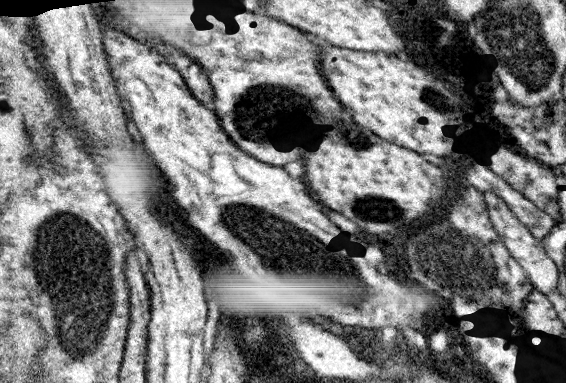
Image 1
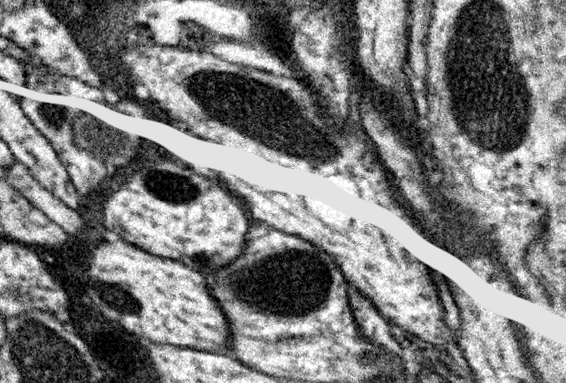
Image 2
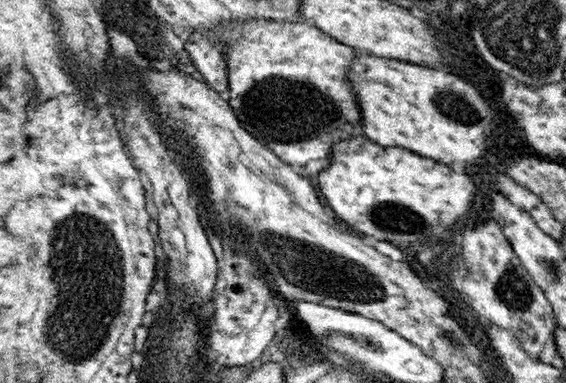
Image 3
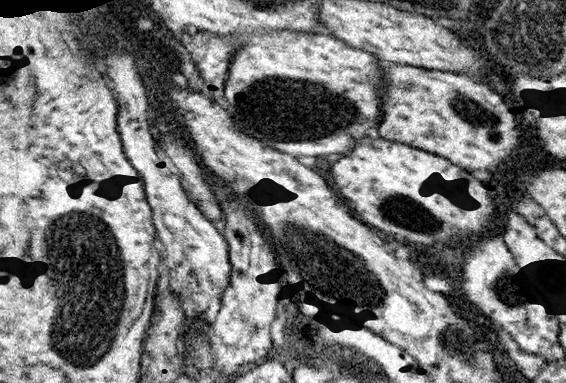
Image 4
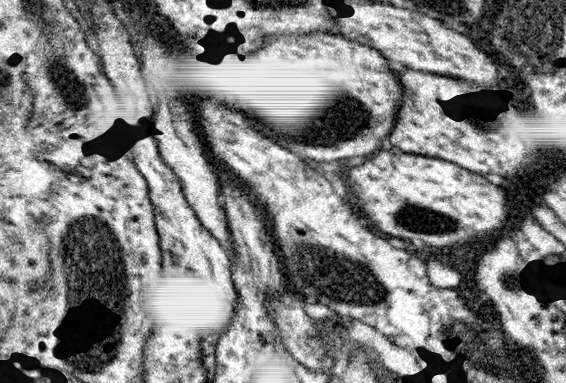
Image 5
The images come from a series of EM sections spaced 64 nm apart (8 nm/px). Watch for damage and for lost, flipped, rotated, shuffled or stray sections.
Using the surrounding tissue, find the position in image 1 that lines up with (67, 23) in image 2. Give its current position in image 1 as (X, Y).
(491, 368)

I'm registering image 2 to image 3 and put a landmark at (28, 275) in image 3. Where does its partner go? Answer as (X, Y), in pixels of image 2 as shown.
(541, 80)

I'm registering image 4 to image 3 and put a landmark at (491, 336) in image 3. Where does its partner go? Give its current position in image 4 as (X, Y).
(485, 329)

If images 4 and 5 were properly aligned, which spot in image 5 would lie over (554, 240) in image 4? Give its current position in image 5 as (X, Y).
(556, 230)

